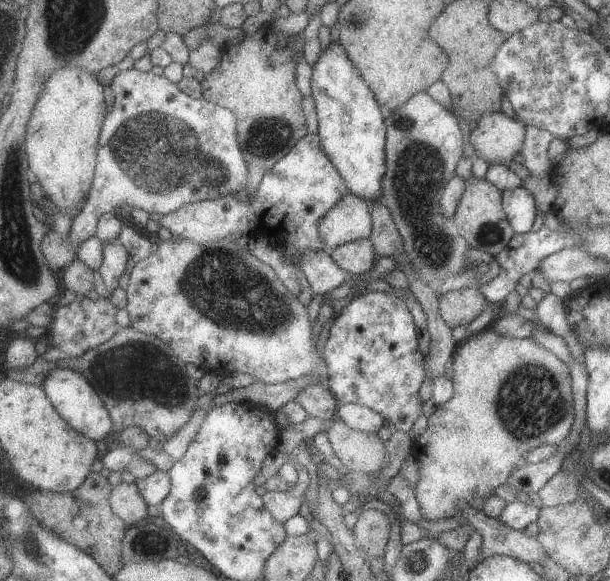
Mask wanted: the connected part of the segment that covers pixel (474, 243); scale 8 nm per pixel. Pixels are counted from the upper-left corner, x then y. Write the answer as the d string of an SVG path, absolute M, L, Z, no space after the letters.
M469 177L466 180L463 197L456 207L453 220L461 237L467 241L470 248L485 251L493 257L509 243L509 239L514 234L505 213L503 213L501 192L485 179Z

